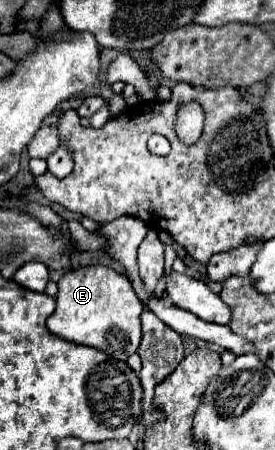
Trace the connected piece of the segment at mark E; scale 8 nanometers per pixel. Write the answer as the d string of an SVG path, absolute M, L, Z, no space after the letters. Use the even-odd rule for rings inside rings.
M102 264L70 270L58 280L56 302L58 306L48 318L52 334L74 344L98 348L116 360L128 360L138 350L142 302L124 274Z

